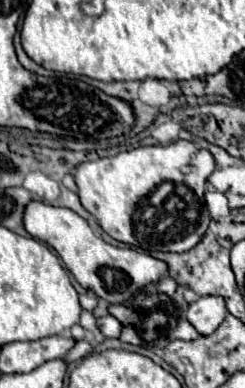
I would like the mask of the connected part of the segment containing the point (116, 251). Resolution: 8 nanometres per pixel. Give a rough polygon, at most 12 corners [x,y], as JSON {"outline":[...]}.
{"outline":[[30,201],[24,229],[84,289],[130,301],[166,271],[96,237],[68,207]]}

